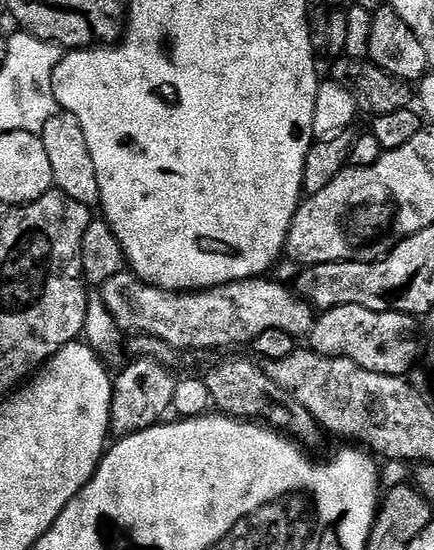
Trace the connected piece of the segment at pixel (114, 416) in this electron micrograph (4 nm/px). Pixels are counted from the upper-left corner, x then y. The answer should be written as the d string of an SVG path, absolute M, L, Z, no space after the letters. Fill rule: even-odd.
M137 358L130 366L122 368L121 375L113 378L109 429L114 439L120 440L156 426L166 417L165 413L168 415L172 411L179 381L178 375L173 375L173 372L170 367L152 358Z

